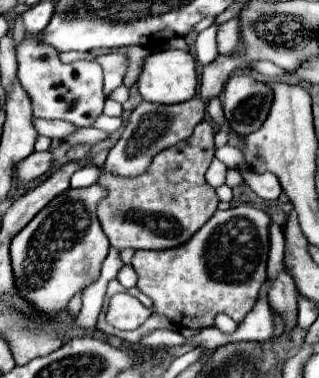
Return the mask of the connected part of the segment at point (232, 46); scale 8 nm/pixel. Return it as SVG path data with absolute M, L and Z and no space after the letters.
M239 16L223 22L217 30L217 46L219 46L219 54L229 54L229 52L237 52L237 48L241 48L241 30L239 30Z

